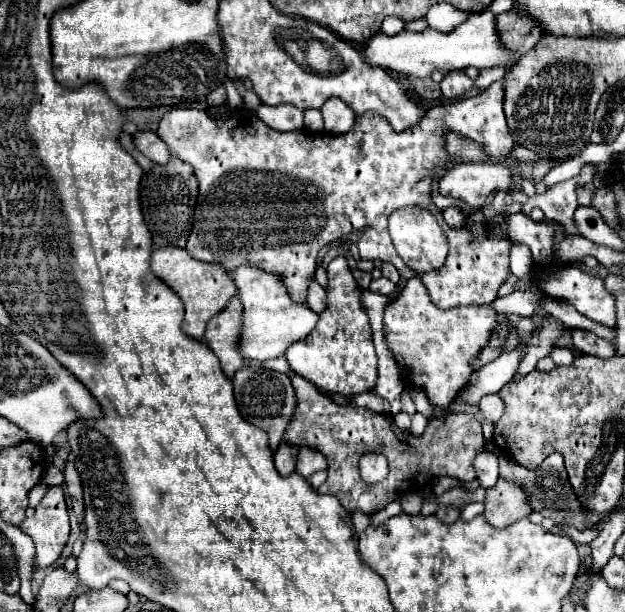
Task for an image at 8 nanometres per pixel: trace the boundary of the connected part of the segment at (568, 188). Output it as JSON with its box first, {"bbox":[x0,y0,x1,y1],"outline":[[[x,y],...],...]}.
{"bbox":[522,181,578,235],"outline":[[[564,181],[564,183],[556,183],[552,187],[548,187],[548,191],[544,195],[526,195],[526,201],[522,205],[522,211],[526,215],[530,215],[532,209],[542,209],[546,219],[550,221],[560,221],[564,225],[566,235],[576,235],[578,227],[576,221],[572,219],[578,201],[576,201],[576,181]]]}

